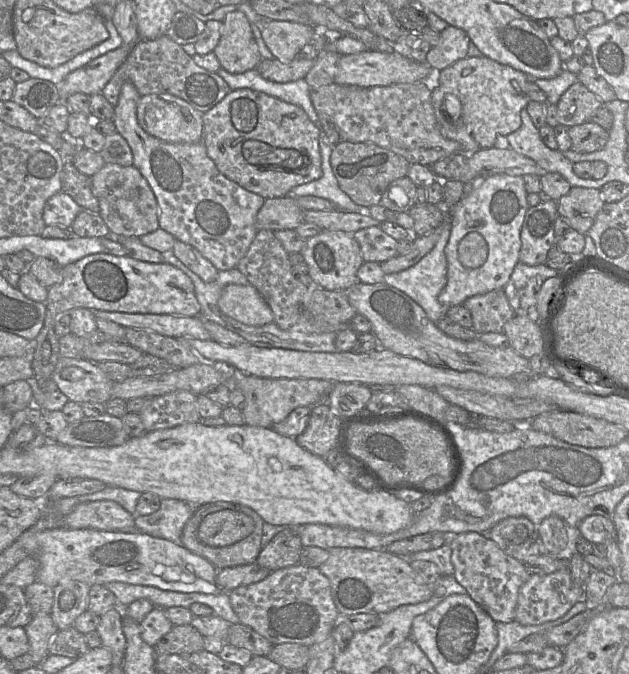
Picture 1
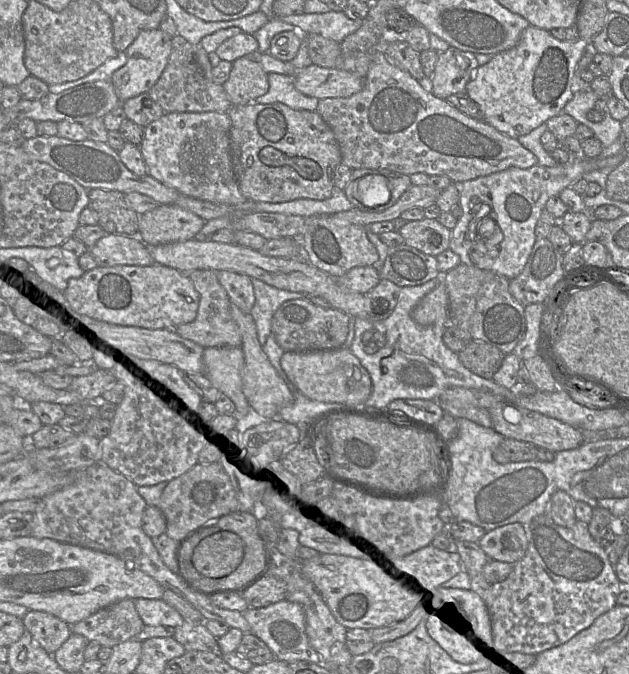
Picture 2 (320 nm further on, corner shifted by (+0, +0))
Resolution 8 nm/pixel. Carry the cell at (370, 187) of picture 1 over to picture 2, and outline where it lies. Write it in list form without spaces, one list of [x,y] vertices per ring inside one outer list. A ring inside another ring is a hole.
[[[360,168],[352,169],[344,192],[355,208],[366,212],[381,212],[394,205],[411,185],[409,175]]]

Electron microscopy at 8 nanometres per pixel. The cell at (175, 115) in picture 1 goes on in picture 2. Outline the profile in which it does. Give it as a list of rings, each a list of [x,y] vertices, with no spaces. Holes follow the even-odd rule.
[[[172,112],[144,128],[139,146],[148,175],[188,196],[216,204],[236,206],[246,199],[234,173],[230,149],[231,120],[228,113]]]

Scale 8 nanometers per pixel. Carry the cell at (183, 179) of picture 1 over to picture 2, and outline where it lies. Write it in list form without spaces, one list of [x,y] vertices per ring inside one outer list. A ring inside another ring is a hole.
[[[229,270],[215,272],[219,283],[226,290],[231,303],[235,304],[242,312],[250,314],[255,304],[251,277]]]

